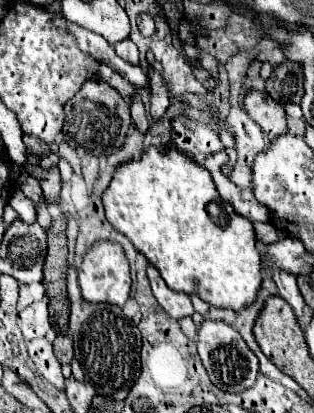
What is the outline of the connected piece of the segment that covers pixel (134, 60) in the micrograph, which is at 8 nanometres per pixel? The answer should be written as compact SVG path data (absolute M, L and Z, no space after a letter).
M124 39L120 43L114 45L114 51L118 57L122 57L124 61L132 63L132 65L138 65L138 47L134 45L132 39Z

